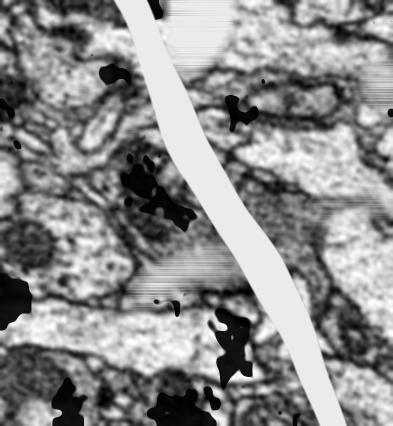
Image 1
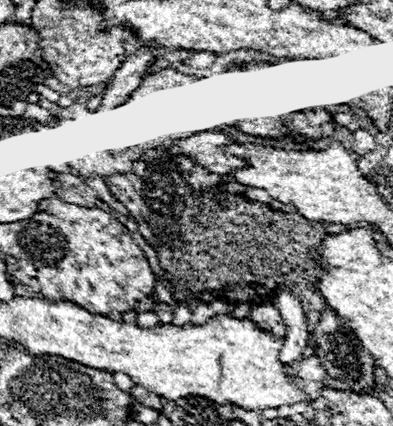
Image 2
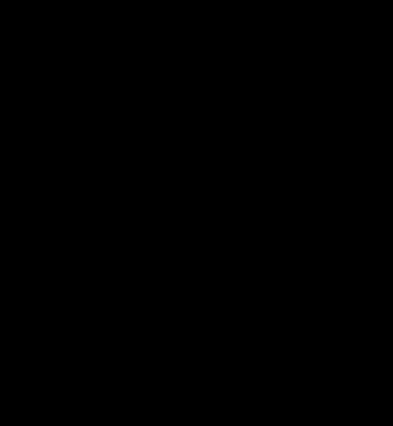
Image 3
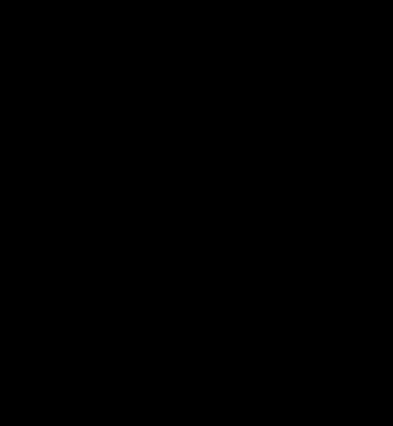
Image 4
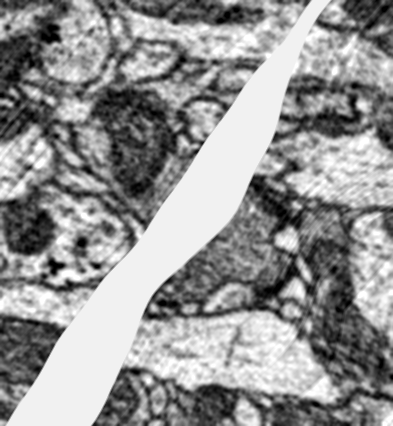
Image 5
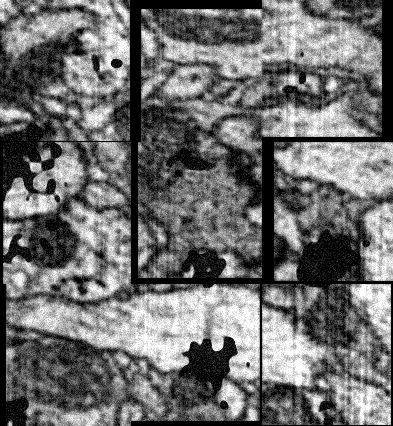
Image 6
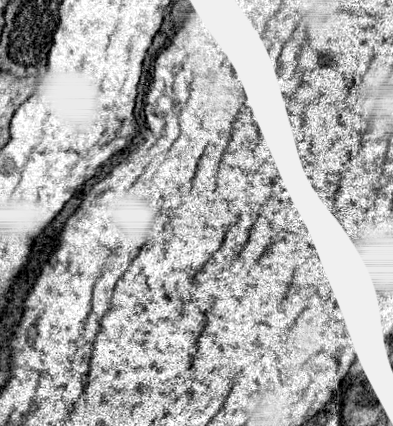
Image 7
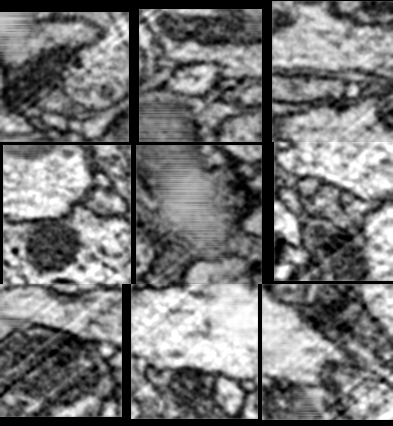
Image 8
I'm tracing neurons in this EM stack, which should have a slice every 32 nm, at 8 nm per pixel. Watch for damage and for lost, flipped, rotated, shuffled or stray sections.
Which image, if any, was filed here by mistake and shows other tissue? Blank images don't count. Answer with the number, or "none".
7

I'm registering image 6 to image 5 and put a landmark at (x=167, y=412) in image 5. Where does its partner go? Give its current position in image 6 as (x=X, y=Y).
(x=138, y=388)

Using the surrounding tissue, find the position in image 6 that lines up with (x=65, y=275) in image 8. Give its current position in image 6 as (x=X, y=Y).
(x=65, y=272)

